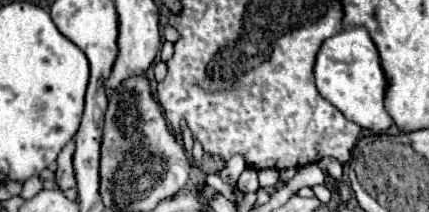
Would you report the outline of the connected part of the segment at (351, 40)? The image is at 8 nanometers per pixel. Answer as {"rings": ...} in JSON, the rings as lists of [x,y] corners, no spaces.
{"rings":[[[350,27],[324,41],[316,57],[316,87],[318,93],[338,107],[346,119],[372,133],[384,133],[392,127],[392,117],[384,109],[388,79],[380,65],[378,49],[366,27]]]}

